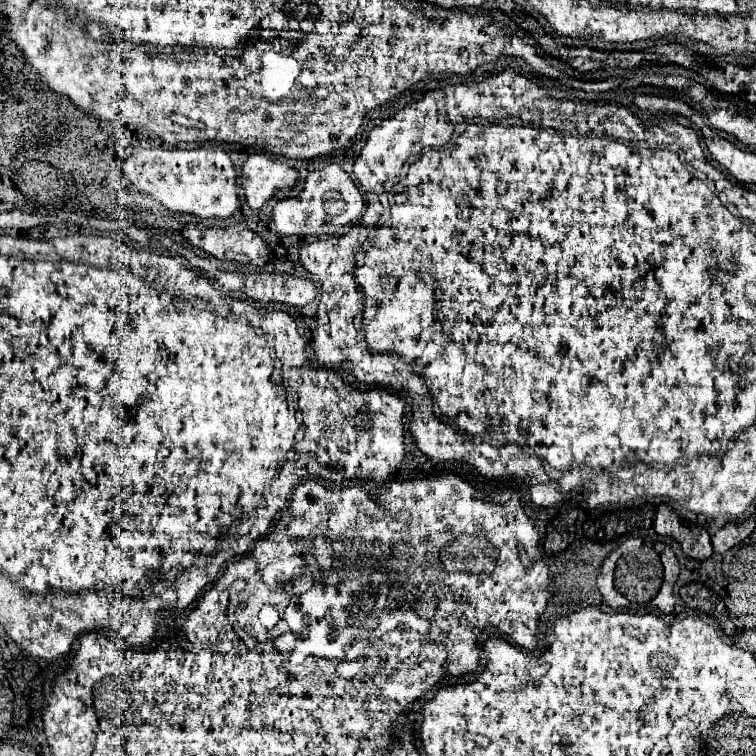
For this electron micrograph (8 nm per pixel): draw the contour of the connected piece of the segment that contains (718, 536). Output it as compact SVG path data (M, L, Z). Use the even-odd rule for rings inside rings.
M734 522L726 524L724 528L720 528L720 530L712 536L714 552L718 554L718 552L730 550L730 548L736 546L738 542L742 542L742 538L746 538L748 534L750 534L750 530L748 530L748 526L744 526L742 522L738 522L738 524L734 524Z

